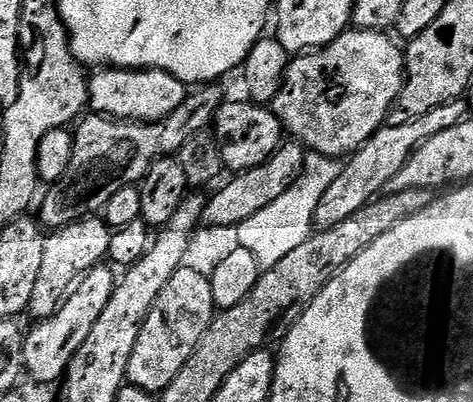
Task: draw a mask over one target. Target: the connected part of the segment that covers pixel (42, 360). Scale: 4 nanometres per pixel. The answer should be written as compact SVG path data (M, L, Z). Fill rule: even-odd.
M101 266L90 270L86 278L70 294L70 298L50 318L33 323L27 329L24 337L24 371L27 379L37 380L40 384L52 384L63 381L74 354L86 342L90 330L94 330L94 322L106 310L106 302L110 302L112 292L118 283L117 277L112 277L113 269ZM109 268L109 269L108 269ZM56 380L56 381L55 381Z

